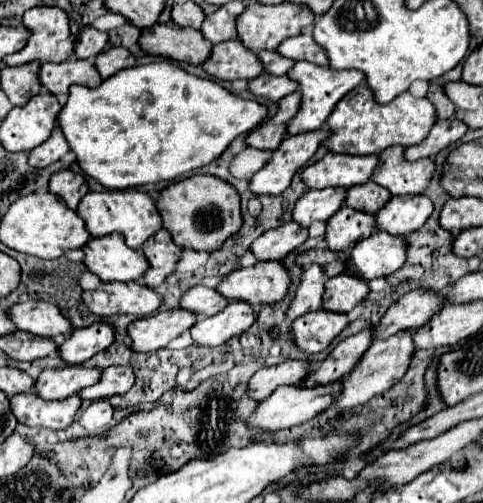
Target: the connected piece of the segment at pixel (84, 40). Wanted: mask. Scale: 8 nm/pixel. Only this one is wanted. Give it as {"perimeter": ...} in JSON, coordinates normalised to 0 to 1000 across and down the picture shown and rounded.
{"perimeter":[[[176,54],[155,89],[155,113],[164,117],[197,117],[226,85],[222,66],[201,62],[197,54]]]}

